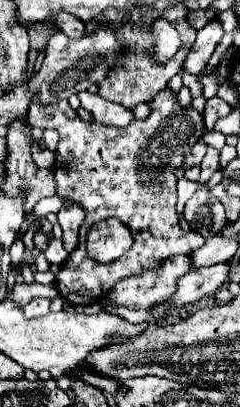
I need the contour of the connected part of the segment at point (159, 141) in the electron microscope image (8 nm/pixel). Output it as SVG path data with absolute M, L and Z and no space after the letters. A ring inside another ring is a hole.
M168 87L156 93L154 99L150 101L150 115L144 121L132 121L128 127L112 127L82 121L66 99L56 103L40 103L38 99L34 99L30 105L28 123L40 129L56 129L60 133L60 143L54 153L58 195L62 195L68 201L82 203L86 207L88 221L84 225L92 225L94 221L106 217L118 217L122 223L128 223L134 237L132 247L112 263L96 263L86 255L86 247L78 245L78 249L70 253L70 257L62 265L62 271L56 277L56 289L68 303L72 305L99 303L97 301L107 295L112 285L116 285L120 279L128 275L138 275L148 267L156 267L160 265L162 259L168 259L172 255L190 253L204 243L204 237L198 235L196 231L184 231L176 217L176 181L178 181L176 171L182 167L186 153L190 151L190 145L196 143L198 137L204 133L204 119L192 105L182 107L178 95L174 95Z

